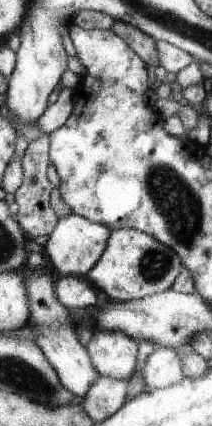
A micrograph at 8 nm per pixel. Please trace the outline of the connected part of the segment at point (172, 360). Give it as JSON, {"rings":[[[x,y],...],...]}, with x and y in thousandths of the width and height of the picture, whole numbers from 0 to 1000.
{"rings":[[[750,815],[708,833],[670,857],[651,850],[651,866],[637,880],[679,892],[689,911],[774,911],[849,899],[868,890],[858,871],[858,836],[840,833],[821,819]]]}

